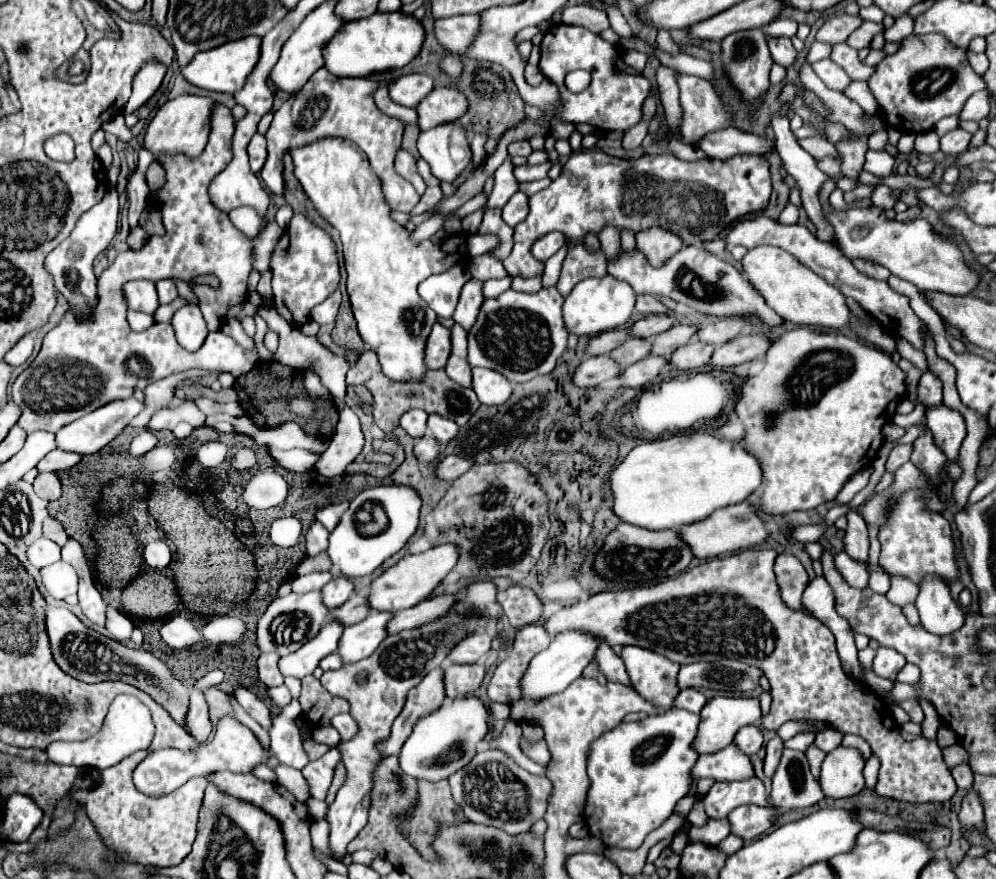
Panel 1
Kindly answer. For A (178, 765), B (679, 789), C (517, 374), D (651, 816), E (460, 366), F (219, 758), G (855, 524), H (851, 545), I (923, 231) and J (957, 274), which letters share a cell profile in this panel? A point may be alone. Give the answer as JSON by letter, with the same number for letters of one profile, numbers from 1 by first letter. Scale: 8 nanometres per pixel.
{"A":1,"B":2,"C":3,"D":2,"E":4,"F":1,"G":5,"H":5,"I":6,"J":6}

